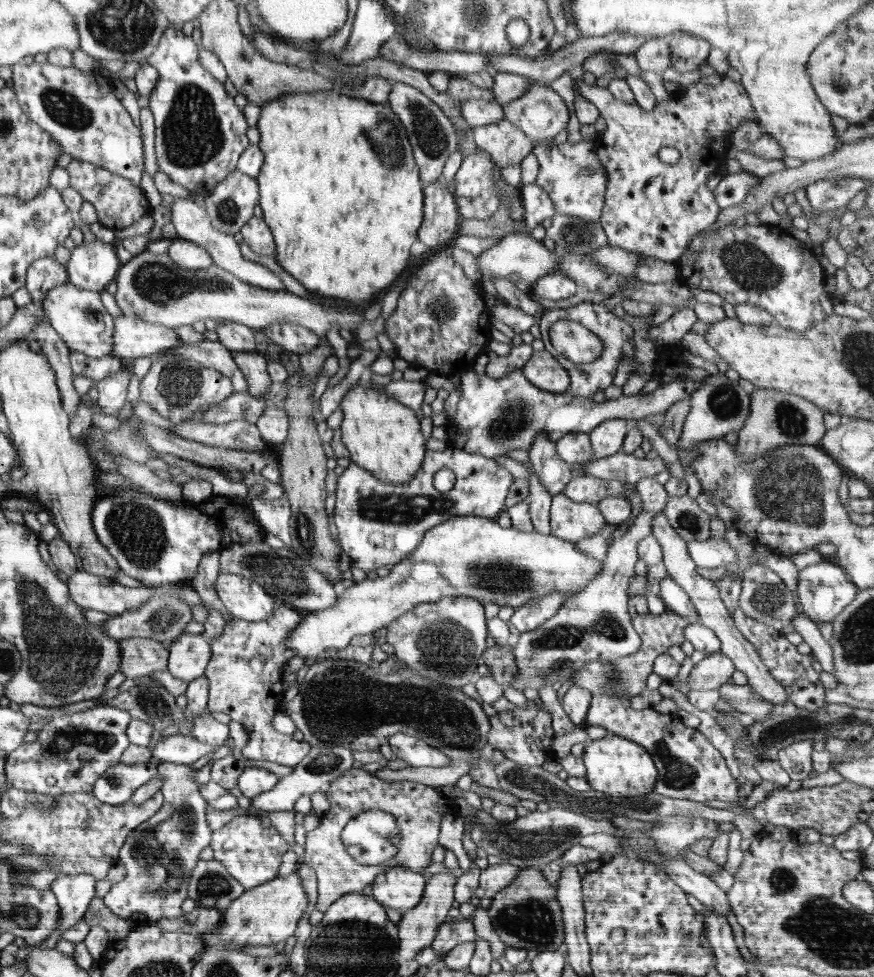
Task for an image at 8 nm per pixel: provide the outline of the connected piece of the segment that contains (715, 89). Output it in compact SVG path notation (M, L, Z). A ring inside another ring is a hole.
M714 73L684 87L680 96L668 101L656 101L652 110L643 110L636 102L626 103L614 98L607 88L587 85L581 76L579 85L582 98L596 105L607 124L595 150L609 179L599 221L607 234L608 243L624 250L638 251L659 261L676 261L693 237L713 225L720 214L714 194L708 189L708 180L718 174L722 163L728 160L724 149L731 145L732 132L747 120L758 121L745 86L742 82L734 82L728 74ZM664 147L678 150L680 162L662 162L658 152Z

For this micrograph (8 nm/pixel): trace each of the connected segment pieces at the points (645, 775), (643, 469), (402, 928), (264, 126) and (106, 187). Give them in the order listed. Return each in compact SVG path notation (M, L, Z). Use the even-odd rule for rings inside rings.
M616 735L592 741L584 750L585 779L592 789L607 796L632 798L654 791L657 781L657 767L650 754L637 742Z
M620 450L615 455L599 458L585 465L581 475L592 475L601 479L617 478L622 483L636 485L641 478L656 477L662 471L669 472L661 457L638 458Z
M445 869L428 877L422 901L410 911L402 913L397 929L399 934L399 958L400 961L414 960L418 952L431 946L432 941L437 935L439 926L449 919L448 911L453 908L454 904L454 885L457 878Z
M321 90L312 92L295 92L295 93L284 93L281 94L277 99L268 101L261 105L261 113L258 118L257 127L260 132L260 143L259 148L262 153L264 153L264 163L262 164L260 174L255 179L259 185L260 200L259 205L264 212L263 220L265 224L270 228L271 233L274 237L275 242L275 257L278 263L284 268L284 270L289 273L295 280L300 282L306 290L310 293L315 293L322 296L328 296L328 298L338 298L338 300L343 300L344 303L349 303L350 305L359 306L359 304L371 304L372 298L376 295L384 292L386 289L391 288L392 284L398 280L398 276L406 270L406 265L408 264L408 258L410 258L410 248L412 244L417 240L418 229L422 226L423 222L423 186L421 185L421 179L419 178L419 169L415 164L415 158L413 157L413 149L410 145L407 130L399 119L399 116L388 106L387 104L375 103L374 101L369 101L368 99L360 97L349 97L346 94L342 94L340 91Z
M74 158L65 170L69 174L72 189L76 189L84 201L94 206L98 214L98 222L106 228L123 230L140 218L153 214L154 209L150 206L144 192L138 186L134 186L130 180L112 174L94 164L74 160Z

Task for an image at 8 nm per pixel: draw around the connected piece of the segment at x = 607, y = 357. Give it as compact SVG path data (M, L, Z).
M576 302L575 306L569 309L561 309L556 312L556 309L551 308L548 313L541 315L541 323L539 326L541 328L541 340L543 344L546 344L546 350L550 350L553 345L552 343L550 344L549 328L556 321L566 318L572 321L578 321L584 327L584 330L596 334L596 336L599 336L603 340L605 347L602 354L599 356L600 362L598 362L598 364L600 364L600 370L598 370L598 372L600 372L600 378L598 378L598 382L600 382L600 390L604 391L610 384L613 384L615 372L617 371L618 365L621 364L621 354L625 349L628 349L628 342L632 340L634 329L628 322L624 321L624 319L613 315L612 311L608 311L602 304Z

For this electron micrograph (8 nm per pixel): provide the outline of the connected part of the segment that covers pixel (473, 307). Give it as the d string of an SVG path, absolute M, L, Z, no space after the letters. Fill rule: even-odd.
M451 244L442 247L410 278L400 294L397 307L385 320L383 331L394 343L397 357L406 360L413 368L421 366L428 372L436 372L445 377L472 371L474 361L481 353L486 352L486 346L492 340L490 310L485 305L482 290L479 290L476 283L468 280L451 252Z

